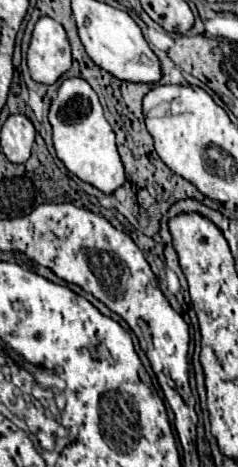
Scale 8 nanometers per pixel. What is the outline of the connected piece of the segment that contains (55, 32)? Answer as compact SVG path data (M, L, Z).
M49 16L37 20L27 52L31 78L41 84L53 84L71 68L71 48L61 24Z

